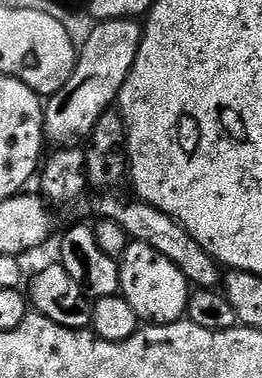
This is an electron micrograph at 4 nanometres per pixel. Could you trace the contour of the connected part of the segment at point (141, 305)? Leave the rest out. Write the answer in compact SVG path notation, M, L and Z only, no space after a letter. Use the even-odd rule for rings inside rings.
M132 241L120 263L120 293L134 307L141 322L150 325L169 325L181 320L188 312L190 282L166 255L154 251L141 241Z

